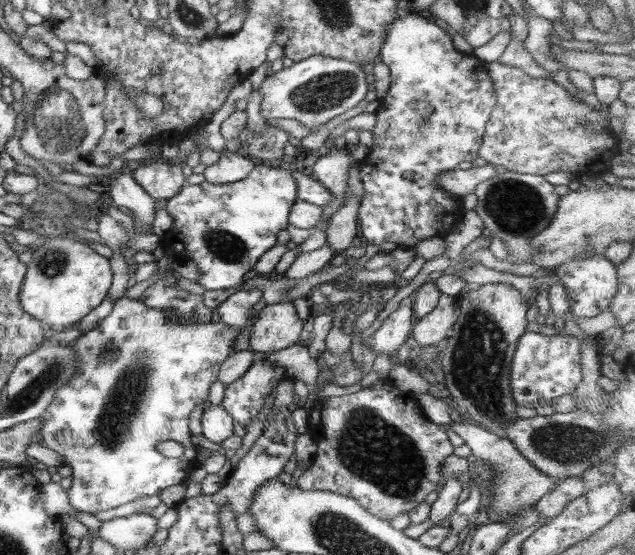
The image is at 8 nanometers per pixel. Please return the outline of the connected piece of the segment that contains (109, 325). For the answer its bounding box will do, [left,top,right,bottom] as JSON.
[41,295,238,514]

